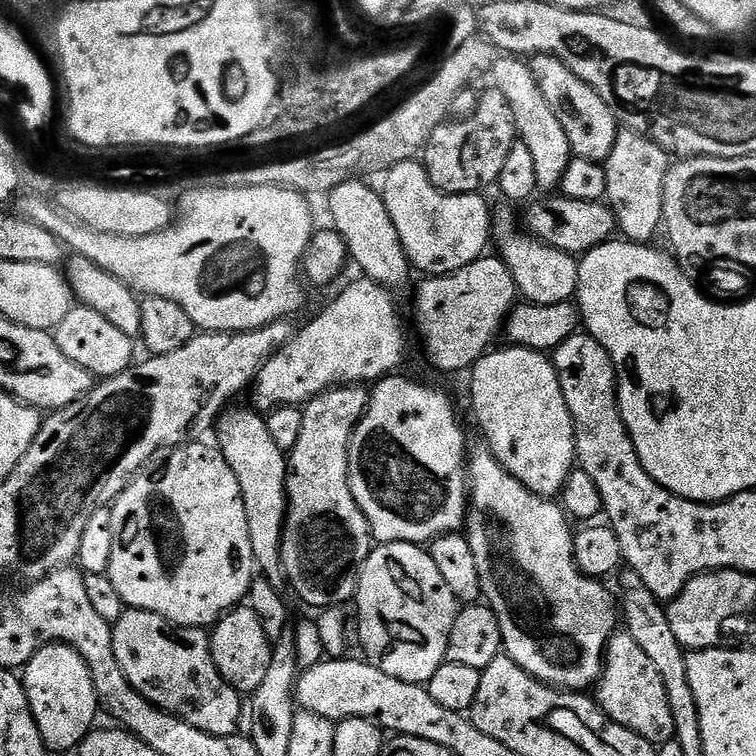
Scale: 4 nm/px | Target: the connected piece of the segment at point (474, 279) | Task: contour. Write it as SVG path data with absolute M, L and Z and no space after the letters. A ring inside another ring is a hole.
M481 255L474 262L462 266L447 276L424 278L416 292L416 324L424 339L424 348L432 364L440 372L460 372L471 369L472 365L493 347L492 339L501 335L505 320L518 303L516 283L510 270L499 255Z

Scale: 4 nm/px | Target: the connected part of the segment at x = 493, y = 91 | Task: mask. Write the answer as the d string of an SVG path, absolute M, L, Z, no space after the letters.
M492 86L489 92L481 94L476 109L465 120L454 120L439 124L434 134L430 134L422 153L424 169L439 192L449 192L452 196L467 192L483 193L483 188L491 184L493 187L499 181L502 165L518 142L514 114L502 90Z

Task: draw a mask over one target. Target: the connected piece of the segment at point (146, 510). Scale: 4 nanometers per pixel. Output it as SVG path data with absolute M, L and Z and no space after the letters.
M193 442L167 453L168 465L163 464L163 459L156 458L148 463L132 481L122 490L122 494L112 501L112 529L114 530L114 550L110 550L110 566L107 576L114 582L114 590L122 594L128 608L137 608L158 614L164 620L176 624L179 628L203 628L215 625L221 616L232 611L233 608L245 603L248 591L257 575L254 554L251 553L250 531L246 522L246 509L243 506L242 490L239 489L238 478L234 470L227 465L226 458L215 447L207 448L204 442Z

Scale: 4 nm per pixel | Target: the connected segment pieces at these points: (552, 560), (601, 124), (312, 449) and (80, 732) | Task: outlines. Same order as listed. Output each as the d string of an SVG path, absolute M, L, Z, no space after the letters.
M484 446L471 453L466 475L470 485L466 535L470 550L474 550L483 599L494 610L502 630L503 651L535 680L552 688L579 693L591 689L600 683L604 654L618 631L617 597L608 593L607 583L586 575L577 566L574 528L568 525L569 517L555 499L526 490Z
M533 56L530 63L534 82L538 82L550 110L554 110L558 122L562 122L562 130L566 130L566 138L570 138L573 157L603 164L610 158L610 150L614 150L618 131L618 121L610 106L606 106L606 102L602 102L602 98L598 98L598 94L557 56Z
M364 386L329 388L302 408L302 430L298 442L287 453L288 514L282 534L282 566L287 583L300 595L304 604L315 610L340 608L351 601L360 585L360 571L372 552L374 541L368 519L362 514L348 481L348 447L358 422L368 410L369 389Z
M47 644L24 665L22 683L45 749L49 753L79 749L80 743L97 723L96 712L101 711L100 700L94 690L94 678L90 678L90 670L82 654L68 644Z

